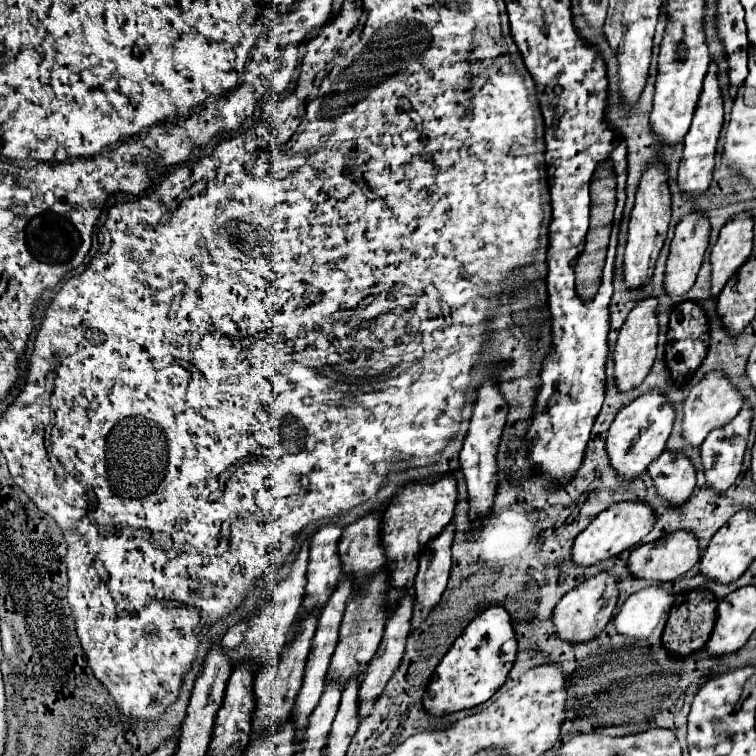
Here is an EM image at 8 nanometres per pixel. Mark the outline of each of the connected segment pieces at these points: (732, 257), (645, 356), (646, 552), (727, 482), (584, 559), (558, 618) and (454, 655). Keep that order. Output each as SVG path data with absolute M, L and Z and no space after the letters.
M741 213L725 223L711 249L711 297L717 297L725 283L749 259L753 247L753 219Z
M647 299L643 303L639 303L637 307L633 307L633 311L629 313L629 317L625 319L617 343L615 343L615 351L613 351L613 361L615 361L615 387L619 393L629 393L633 389L637 389L643 379L647 377L653 361L655 361L655 345L657 345L657 301L655 299Z
M673 531L655 543L639 545L637 549L633 549L629 555L629 561L627 561L627 569L639 581L673 581L679 575L687 573L699 561L699 557L701 557L699 545L697 545L697 539L693 533Z
M743 405L743 409L737 413L733 421L709 433L709 437L701 443L701 463L705 469L705 479L707 479L707 485L717 493L725 493L741 473L743 453L749 437L749 423L751 423L751 405Z
M631 501L611 505L597 519L593 519L591 525L585 531L581 531L575 537L575 543L573 543L573 549L571 549L573 563L577 567L591 567L599 561L605 561L605 559L611 559L611 557L623 553L625 549L631 549L651 531L653 521L655 521L653 509L647 507L647 505L631 503Z
M601 573L595 579L589 579L581 585L577 585L553 609L551 621L555 627L555 635L567 643L587 643L587 641L595 639L605 629L607 621L611 619L611 615L615 611L617 595L619 595L617 577L611 577L607 573Z
M489 607L481 611L481 615L477 615L465 627L465 631L457 637L457 641L451 645L447 655L437 665L429 689L425 689L423 709L429 715L443 717L485 703L505 683L513 667L515 653L517 645L509 613L503 607Z

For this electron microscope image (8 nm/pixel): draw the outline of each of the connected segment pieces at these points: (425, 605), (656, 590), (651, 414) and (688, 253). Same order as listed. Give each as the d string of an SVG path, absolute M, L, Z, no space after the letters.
M449 523L433 541L429 541L427 549L423 549L419 557L419 571L413 585L415 607L411 627L419 627L421 621L429 615L429 611L439 603L441 593L447 587L449 571L451 571L451 541L455 535L455 525Z
M657 585L633 593L615 615L613 623L619 635L647 639L657 627L665 609L671 607L671 593Z
M647 391L629 405L625 405L613 419L605 439L605 451L615 473L625 479L633 479L645 473L647 467L653 461L657 461L657 457L665 451L673 419L675 419L673 405L659 391Z
M701 213L683 217L677 225L667 257L663 289L669 299L677 301L693 287L709 243L709 221Z

